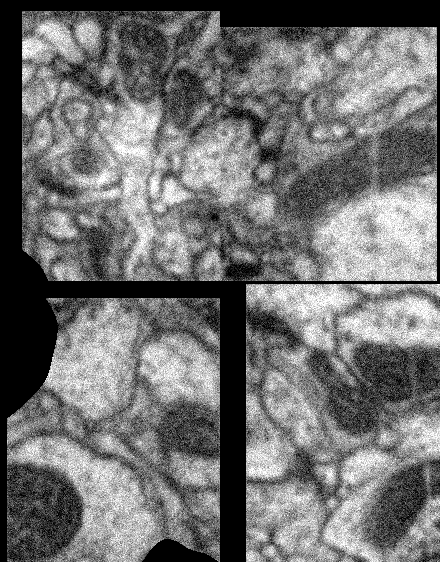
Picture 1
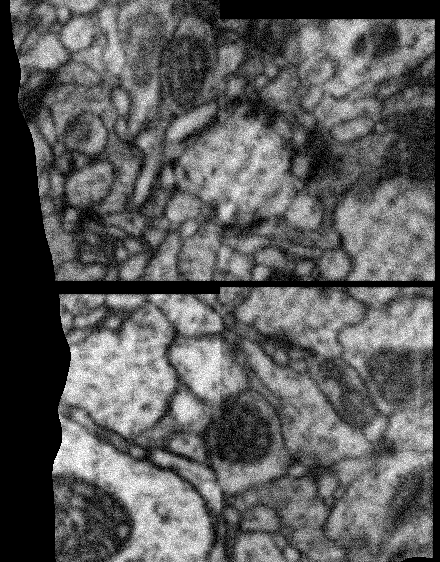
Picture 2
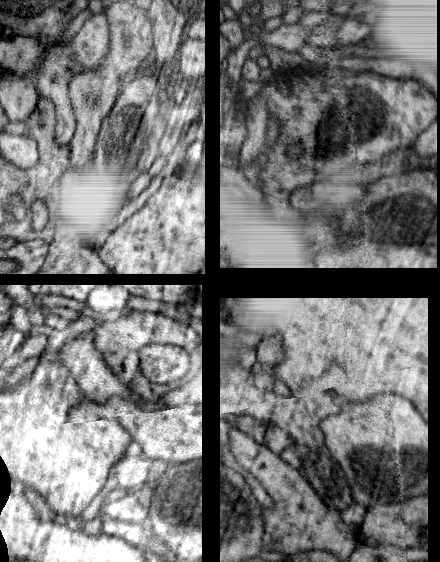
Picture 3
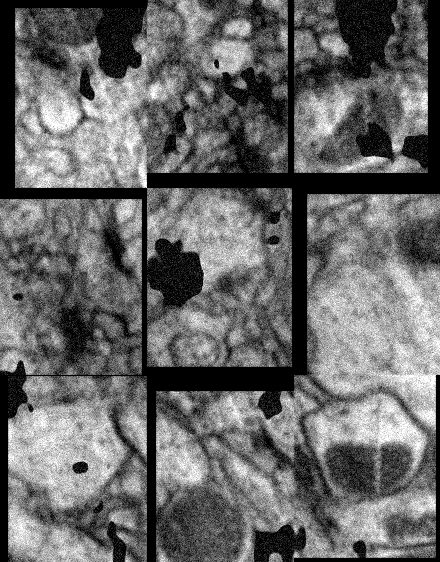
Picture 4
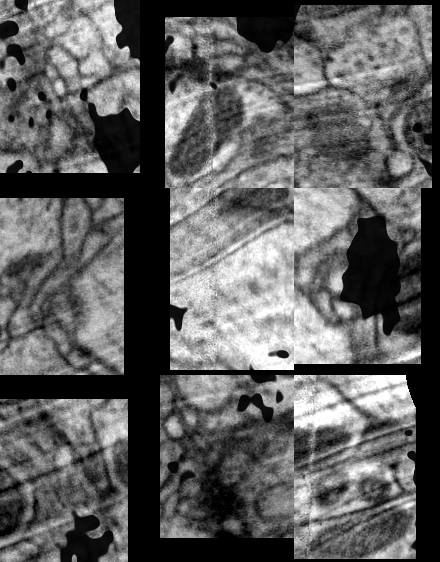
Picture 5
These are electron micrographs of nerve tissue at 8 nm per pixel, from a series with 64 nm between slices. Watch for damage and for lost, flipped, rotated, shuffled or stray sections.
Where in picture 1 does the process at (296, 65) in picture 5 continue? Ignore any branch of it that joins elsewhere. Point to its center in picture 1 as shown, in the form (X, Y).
(90, 37)

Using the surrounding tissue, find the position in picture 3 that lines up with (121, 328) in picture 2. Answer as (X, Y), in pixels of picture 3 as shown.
(24, 390)

